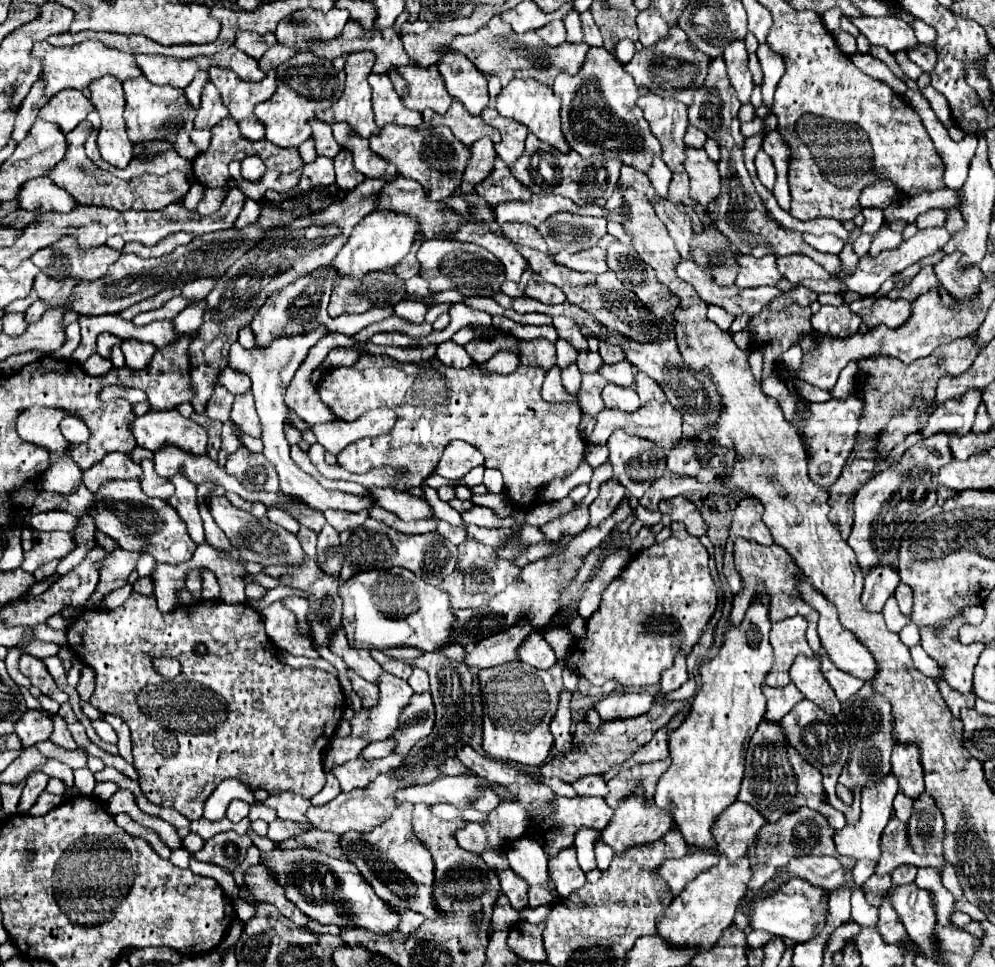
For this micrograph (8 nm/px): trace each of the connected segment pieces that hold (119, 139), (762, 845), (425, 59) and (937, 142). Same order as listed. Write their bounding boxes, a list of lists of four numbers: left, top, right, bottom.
[[92,76,134,168],[748,808,838,890],[400,6,492,66],[904,90,978,190]]

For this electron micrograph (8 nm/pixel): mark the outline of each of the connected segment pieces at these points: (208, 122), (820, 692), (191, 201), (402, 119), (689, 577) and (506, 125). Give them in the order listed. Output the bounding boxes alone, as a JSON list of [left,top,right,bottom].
[[194,82,228,130],[790,654,840,716],[184,188,204,210],[368,74,422,128],[568,522,718,686],[482,107,528,166]]

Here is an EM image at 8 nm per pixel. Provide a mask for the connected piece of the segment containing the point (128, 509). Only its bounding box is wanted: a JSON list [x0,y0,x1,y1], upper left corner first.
[96,480,196,565]

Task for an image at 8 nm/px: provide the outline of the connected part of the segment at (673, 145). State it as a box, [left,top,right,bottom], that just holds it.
[640,94,688,172]

